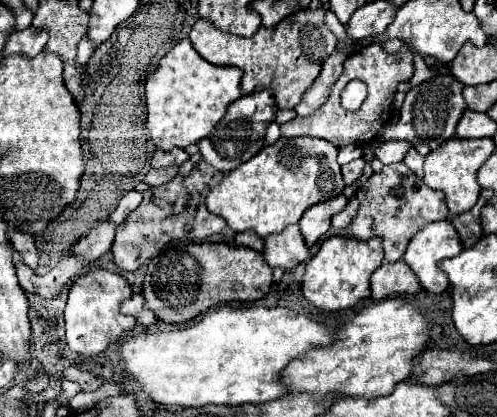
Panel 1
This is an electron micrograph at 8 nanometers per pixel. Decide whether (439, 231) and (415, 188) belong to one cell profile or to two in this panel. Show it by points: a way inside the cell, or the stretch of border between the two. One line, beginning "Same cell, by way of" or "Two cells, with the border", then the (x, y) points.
Two cells, with the border (403, 259), (406, 248), (410, 243), (410, 240), (413, 239), (413, 237), (418, 232), (421, 232), (428, 224), (437, 221), (444, 221), (450, 218)

